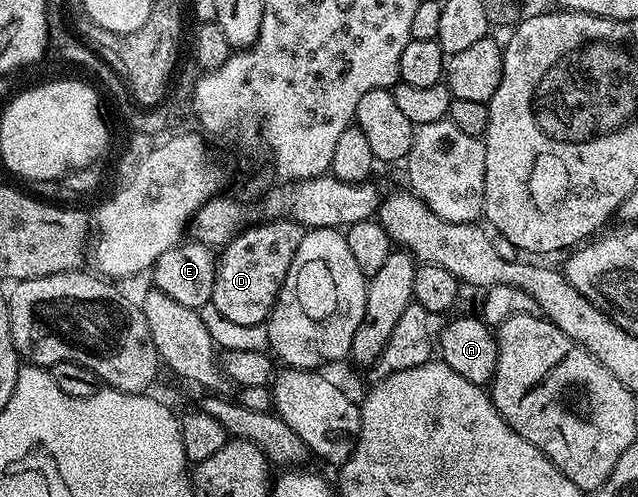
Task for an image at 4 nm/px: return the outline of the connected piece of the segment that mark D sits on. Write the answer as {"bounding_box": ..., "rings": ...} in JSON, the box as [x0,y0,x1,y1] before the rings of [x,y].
{"bounding_box":[210,219,305,325],"rings":[[[268,219],[252,224],[241,229],[233,241],[219,250],[210,304],[218,307],[230,323],[262,325],[272,314],[282,283],[290,271],[290,263],[294,263],[294,251],[298,251],[305,230],[291,219]]]}

